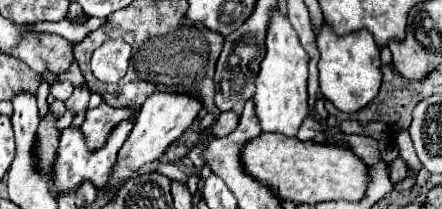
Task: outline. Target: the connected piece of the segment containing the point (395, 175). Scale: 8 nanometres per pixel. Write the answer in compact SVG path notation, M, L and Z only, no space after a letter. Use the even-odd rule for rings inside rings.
M398 156L392 163L391 163L391 171L389 174L390 179L393 182L399 182L405 179L408 176L408 168L405 161Z

